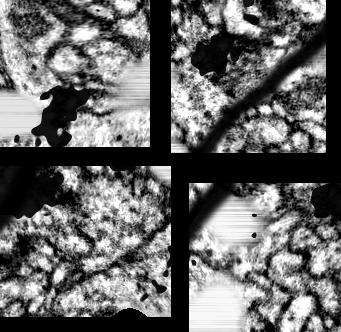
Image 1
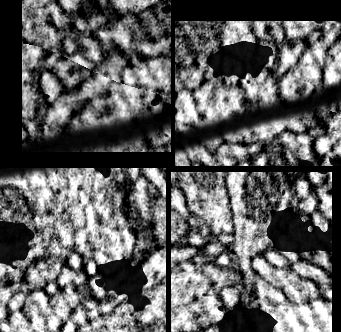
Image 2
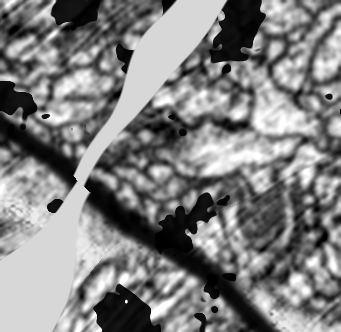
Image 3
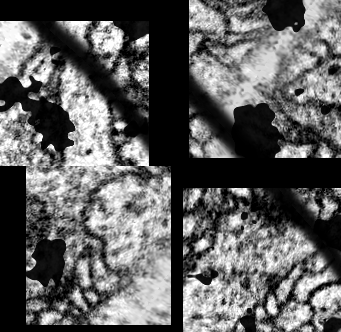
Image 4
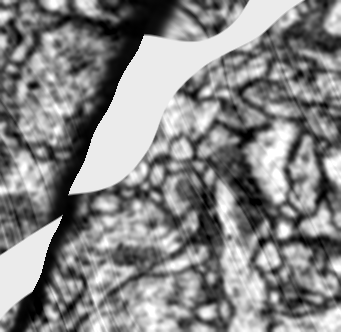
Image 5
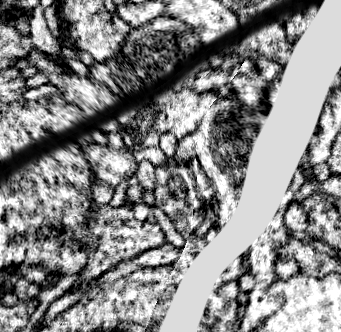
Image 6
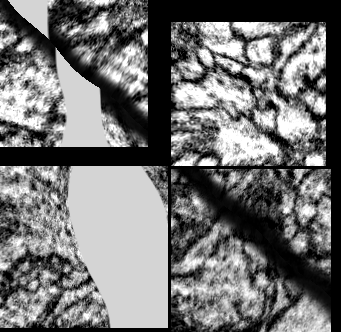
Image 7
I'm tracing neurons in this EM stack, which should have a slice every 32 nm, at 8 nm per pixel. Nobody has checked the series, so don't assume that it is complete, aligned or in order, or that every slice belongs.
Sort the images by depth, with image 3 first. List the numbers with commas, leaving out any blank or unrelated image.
3, 2, 7, 6, 1, 5, 4

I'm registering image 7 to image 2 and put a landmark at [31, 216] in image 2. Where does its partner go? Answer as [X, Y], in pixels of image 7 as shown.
[14, 219]

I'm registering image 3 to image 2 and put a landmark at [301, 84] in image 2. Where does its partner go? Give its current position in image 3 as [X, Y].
[291, 75]

